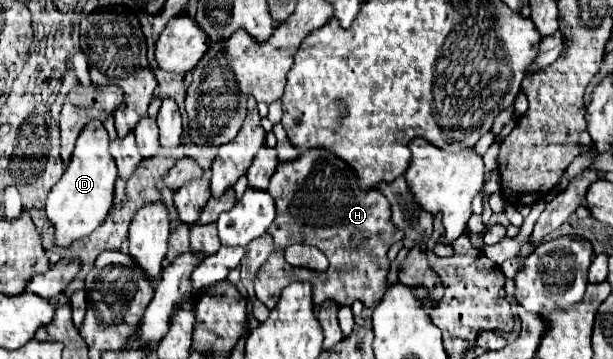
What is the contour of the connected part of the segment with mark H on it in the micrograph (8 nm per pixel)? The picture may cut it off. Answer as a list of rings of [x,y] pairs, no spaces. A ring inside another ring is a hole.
[[[324,147],[304,151],[294,163],[280,163],[268,191],[276,203],[276,219],[268,227],[276,243],[276,255],[270,255],[256,275],[256,297],[272,309],[288,283],[310,281],[314,287],[314,305],[326,299],[338,305],[352,305],[352,301],[360,299],[364,307],[374,307],[386,291],[390,269],[386,253],[392,243],[404,237],[390,221],[388,199],[378,189],[362,191],[358,187],[358,175],[350,171],[350,165],[330,155]],[[292,243],[316,245],[328,257],[330,267],[326,271],[290,267],[282,257],[282,249]]]

